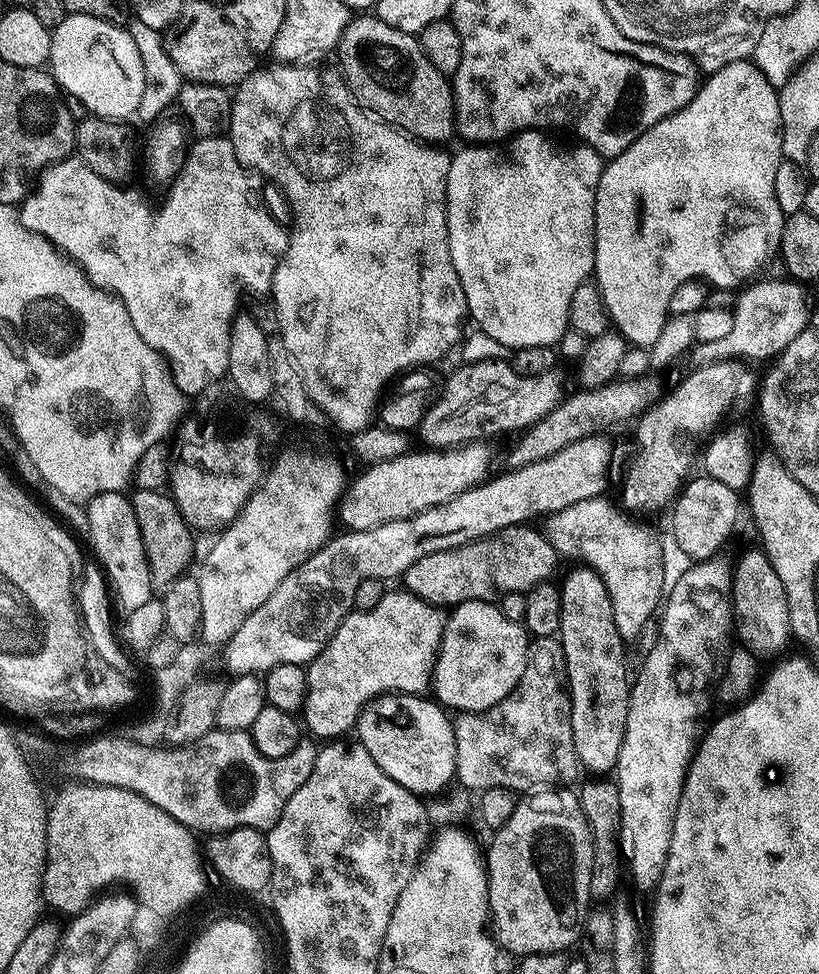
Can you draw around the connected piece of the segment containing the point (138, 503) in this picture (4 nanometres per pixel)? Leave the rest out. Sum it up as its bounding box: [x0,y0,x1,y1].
[130,488,194,590]

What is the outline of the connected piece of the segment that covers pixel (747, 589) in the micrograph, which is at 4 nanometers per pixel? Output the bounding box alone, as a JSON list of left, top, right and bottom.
[732,550,793,657]

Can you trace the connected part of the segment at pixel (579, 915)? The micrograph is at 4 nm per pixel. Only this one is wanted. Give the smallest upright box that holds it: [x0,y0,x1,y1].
[486,786,594,958]

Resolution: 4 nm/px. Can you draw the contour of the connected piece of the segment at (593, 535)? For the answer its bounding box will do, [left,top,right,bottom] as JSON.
[548,496,665,641]

